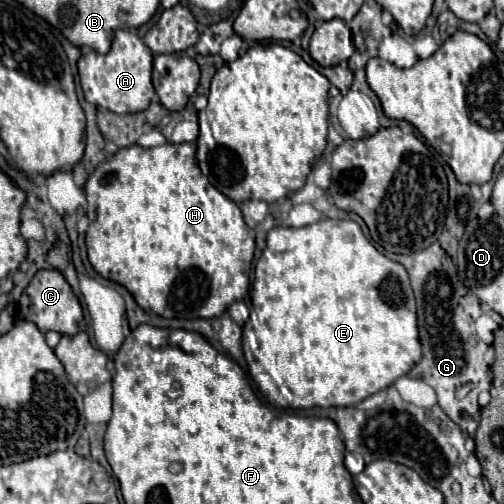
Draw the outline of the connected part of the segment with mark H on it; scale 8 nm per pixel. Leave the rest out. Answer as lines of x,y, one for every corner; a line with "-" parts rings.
163,143
151,149
145,149
141,145
129,145
119,149
115,155
111,155
109,159
105,159
103,163
99,163
95,167
95,171
89,175
87,183
85,183
85,195
87,195
87,217
89,217
89,231
87,231
87,253
89,253
89,261
93,265
93,269
101,275
107,277
111,281
117,281
119,285
123,285
133,299
139,303
139,307
143,307
147,313
155,313
161,317
181,317
181,319
197,319
197,317
219,317
233,301
235,301
235,293
231,287
231,271
249,271
251,269
251,261
253,261
253,253
255,253
255,237
253,231
245,225
241,209
227,199
221,191
217,191
205,175
201,175
199,167
197,167
197,159
195,159
195,143

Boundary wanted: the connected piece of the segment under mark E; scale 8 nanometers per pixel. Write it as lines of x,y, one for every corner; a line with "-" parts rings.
321,219
313,225
293,229
293,227
273,227
267,233
267,247
261,259
255,265
255,281
251,289
250,316
242,329
242,348
249,375
251,375
263,397
277,407
299,409
299,407
349,407
363,401
365,397
387,389
395,379
407,375
411,367
421,359
421,343
417,335
416,301
409,285
409,275
403,265
387,259
381,255
363,235
361,227
351,221
335,221
335,219

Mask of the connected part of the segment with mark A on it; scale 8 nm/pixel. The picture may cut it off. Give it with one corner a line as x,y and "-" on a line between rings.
117,29
113,37
111,51
107,55
99,55
95,51
83,55
79,59
79,77
81,89
89,103
97,107
105,107
113,113
139,113
149,107
151,97
155,95
151,85
151,63
153,53
141,41
141,37
127,29

